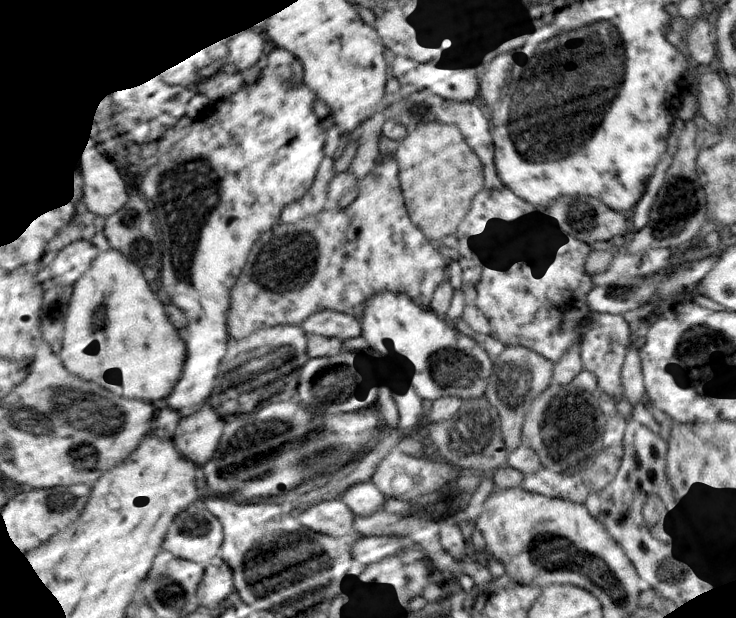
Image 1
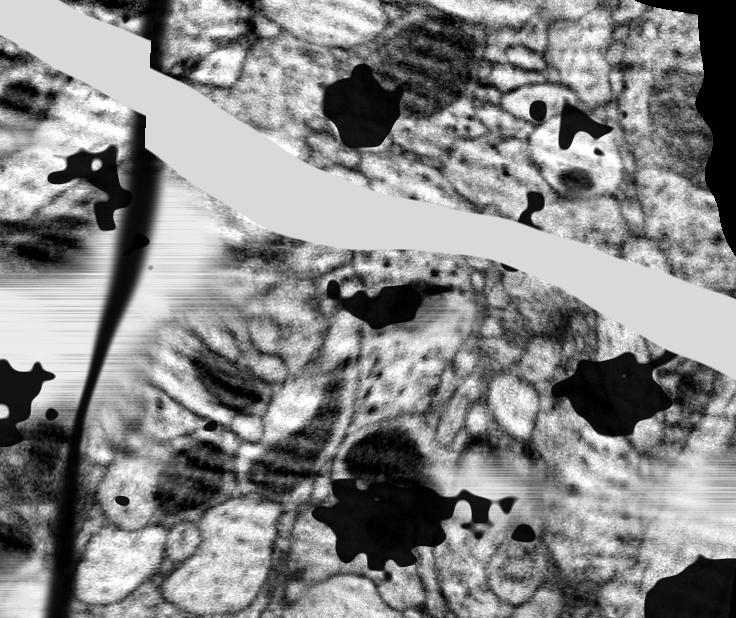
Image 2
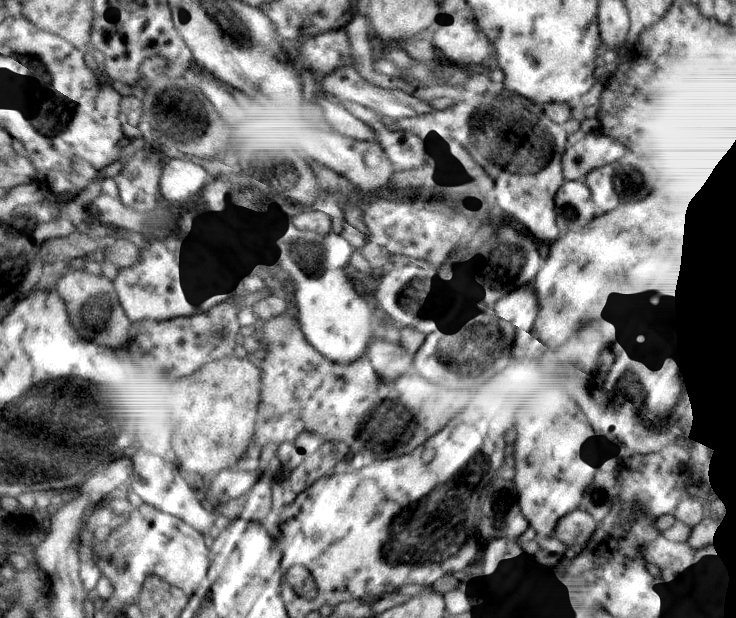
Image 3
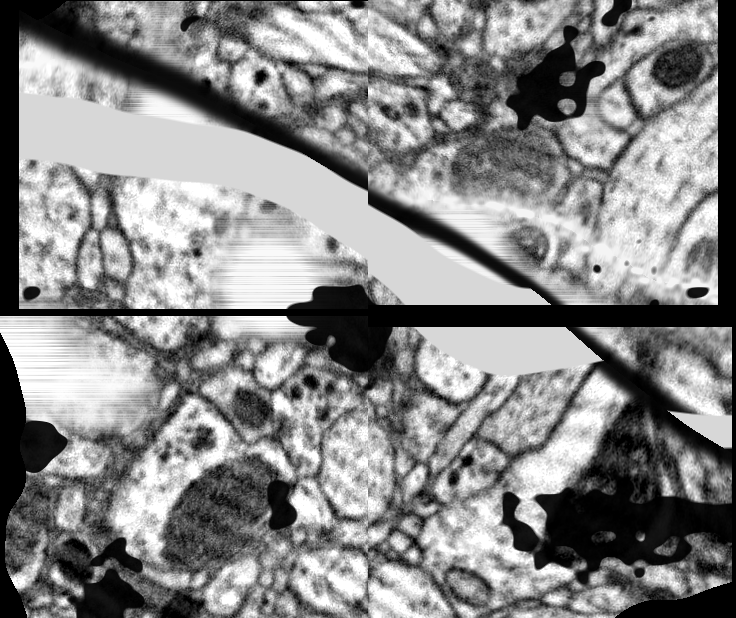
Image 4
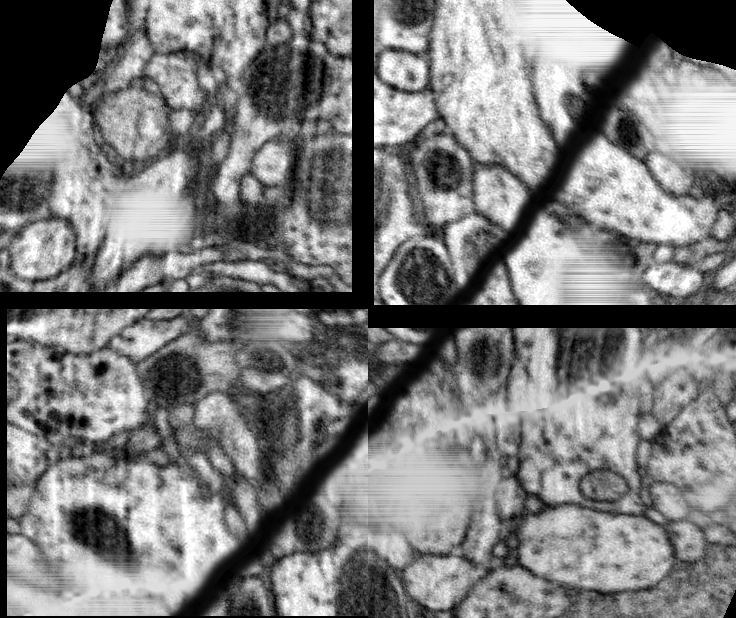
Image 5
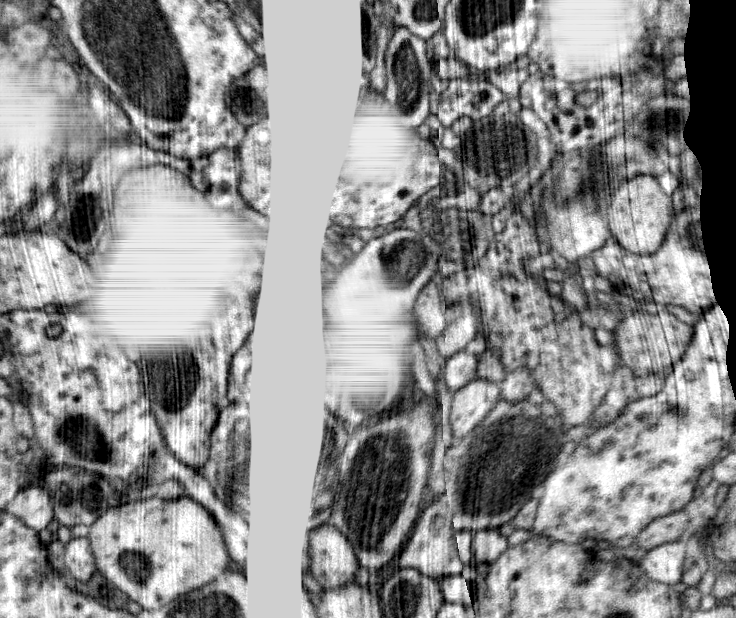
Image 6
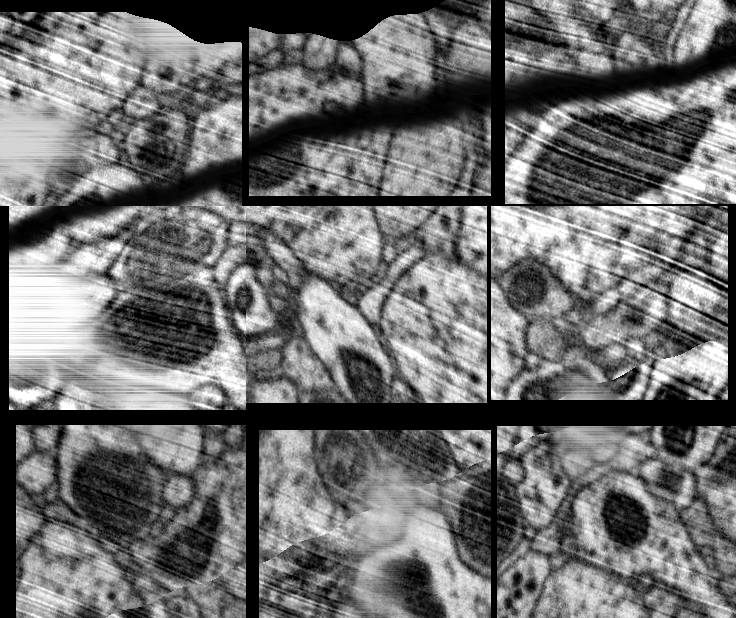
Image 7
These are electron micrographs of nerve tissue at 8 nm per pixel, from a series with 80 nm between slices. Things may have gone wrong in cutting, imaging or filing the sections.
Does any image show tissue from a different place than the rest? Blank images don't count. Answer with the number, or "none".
2

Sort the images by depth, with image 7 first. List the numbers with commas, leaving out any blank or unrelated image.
7, 6, 1, 3, 5, 4

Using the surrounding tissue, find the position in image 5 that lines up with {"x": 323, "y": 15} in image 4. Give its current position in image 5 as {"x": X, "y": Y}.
{"x": 101, "y": 236}

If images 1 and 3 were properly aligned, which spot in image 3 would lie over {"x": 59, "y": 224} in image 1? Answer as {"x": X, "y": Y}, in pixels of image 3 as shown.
{"x": 559, "y": 563}

